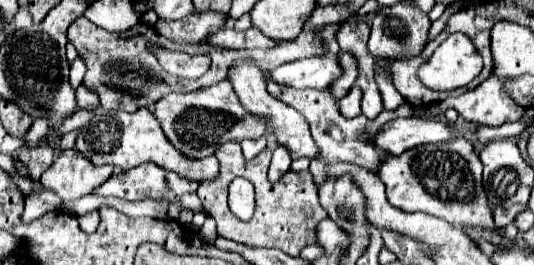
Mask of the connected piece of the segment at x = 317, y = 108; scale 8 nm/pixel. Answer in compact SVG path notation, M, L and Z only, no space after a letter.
M267 74L267 90L269 90L269 94L273 94L277 100L285 102L287 106L295 108L297 112L301 112L301 114L307 118L307 122L309 122L309 126L311 126L311 134L313 134L313 138L315 138L315 144L321 148L321 156L323 156L323 158L312 159L309 166L309 171L313 176L317 188L319 188L325 180L324 167L328 162L351 162L351 164L363 166L363 168L367 168L367 170L371 170L371 172L375 174L375 170L379 170L381 154L379 154L379 150L377 150L375 146L371 146L369 138L361 138L361 134L365 134L365 132L369 132L369 130L371 130L371 134L375 134L375 132L379 130L379 126L383 126L383 122L387 122L389 118L397 118L397 116L399 116L399 118L401 118L401 116L423 116L423 110L425 110L425 108L421 108L421 110L415 108L415 110L413 110L413 106L409 106L409 104L405 102L405 104L403 104L399 110L395 110L395 112L383 110L375 120L367 120L367 118L363 118L363 116L357 116L357 118L347 120L347 118L343 118L343 116L339 114L337 102L335 102L335 98L331 96L329 90L311 92L311 90L295 90L295 88L289 88L289 86L279 86L279 84L275 84L275 82L269 78L269 74Z

